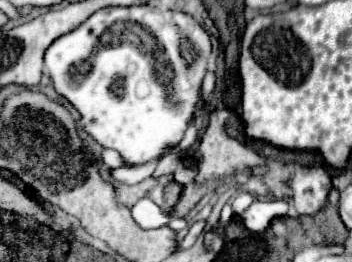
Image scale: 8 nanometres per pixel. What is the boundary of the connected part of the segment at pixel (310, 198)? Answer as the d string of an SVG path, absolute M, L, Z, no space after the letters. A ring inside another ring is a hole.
M322 165L312 167L300 167L288 181L288 187L292 191L292 207L300 215L314 215L318 213L324 203L326 195L330 191L330 175Z

